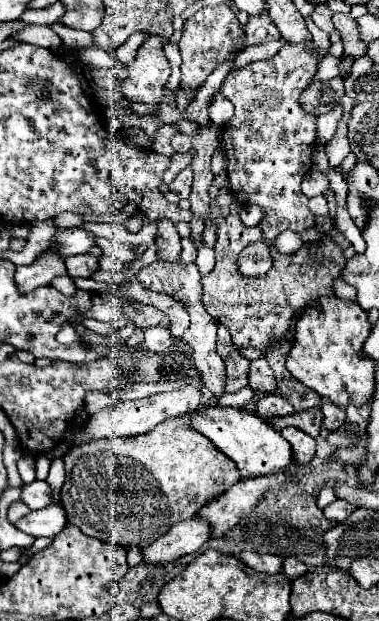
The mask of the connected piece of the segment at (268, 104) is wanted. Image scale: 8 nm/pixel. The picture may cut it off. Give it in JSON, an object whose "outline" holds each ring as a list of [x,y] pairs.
{"outline":[[[286,43],[272,59],[254,61],[230,71],[220,87],[220,93],[234,105],[234,115],[224,125],[220,137],[228,157],[226,173],[230,191],[238,203],[264,209],[264,217],[258,223],[264,241],[244,247],[238,255],[238,271],[246,277],[258,277],[270,271],[270,247],[284,229],[302,233],[316,223],[316,215],[308,209],[308,197],[300,189],[312,163],[316,117],[298,105],[298,97],[310,79],[314,79],[316,65],[322,59],[324,55],[320,55],[314,45],[308,49],[302,43]]]}

